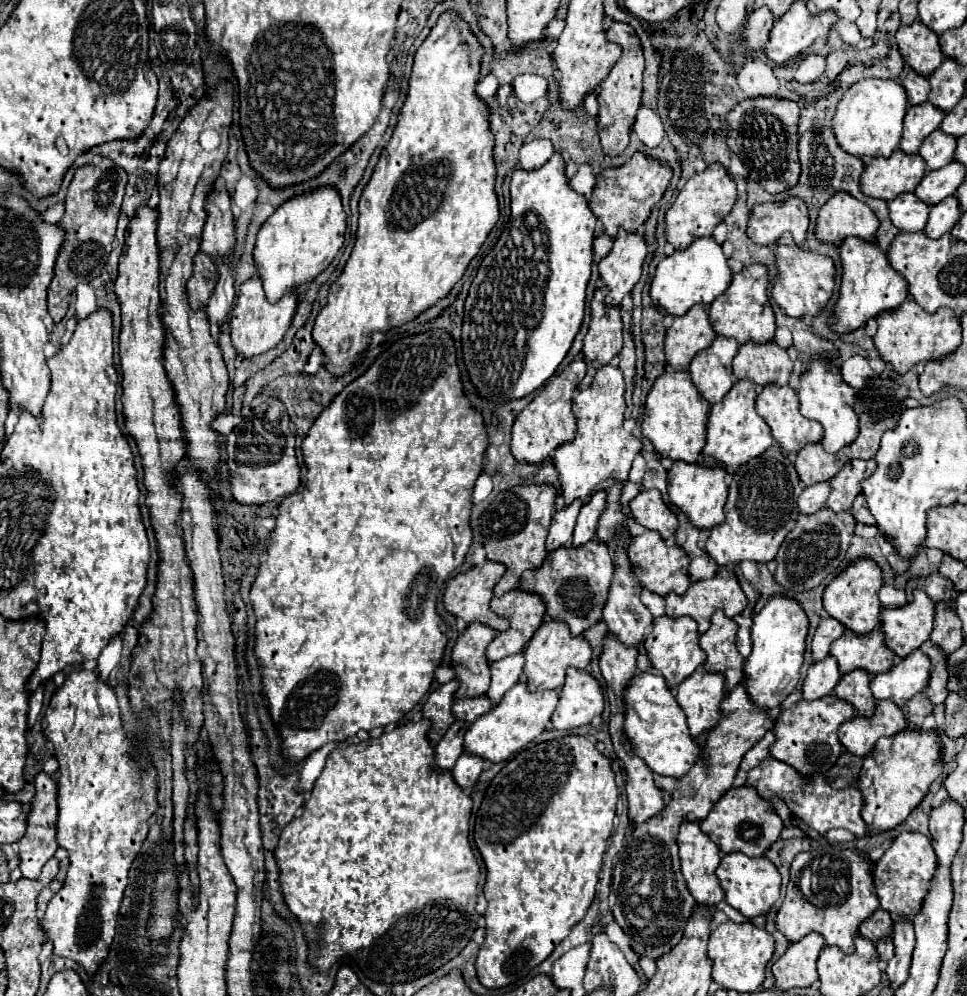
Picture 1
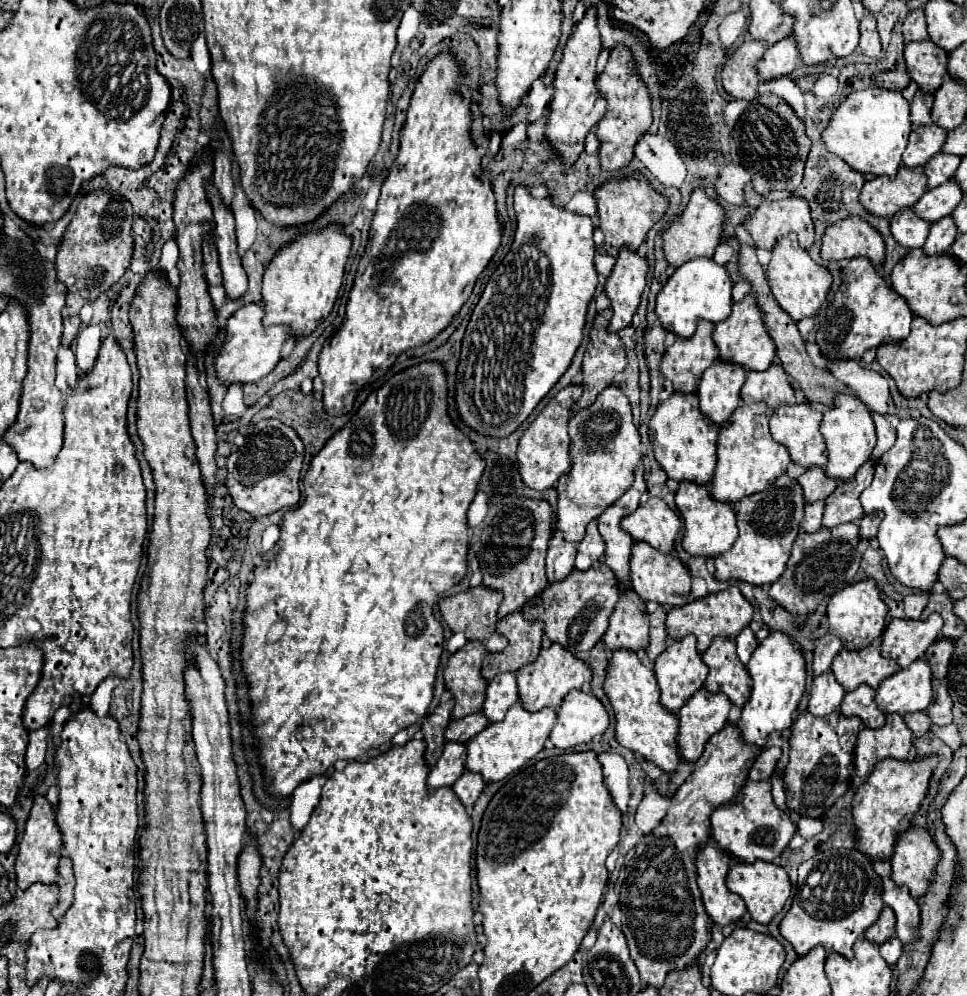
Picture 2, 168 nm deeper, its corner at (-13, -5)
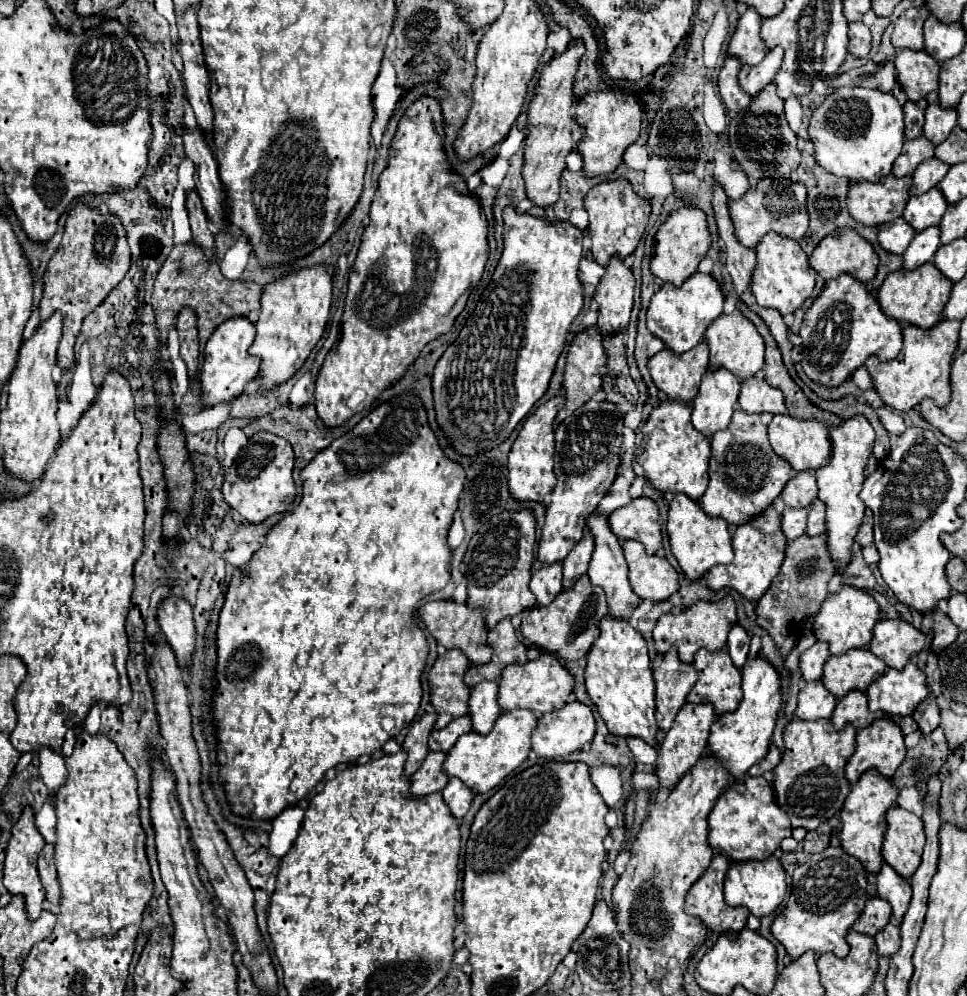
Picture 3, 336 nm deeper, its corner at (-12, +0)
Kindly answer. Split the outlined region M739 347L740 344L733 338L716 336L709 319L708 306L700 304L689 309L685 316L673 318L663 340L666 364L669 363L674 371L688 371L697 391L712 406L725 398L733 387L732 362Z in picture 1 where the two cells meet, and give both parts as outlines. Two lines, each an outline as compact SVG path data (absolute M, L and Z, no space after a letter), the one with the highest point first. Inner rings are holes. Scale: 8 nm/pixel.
M693 306L685 316L673 318L666 330L663 340L666 364L669 363L674 371L688 371L693 357L708 349L715 339L708 306Z
M716 336L708 349L691 360L688 370L691 382L712 406L725 398L733 387L732 362L739 347L733 338Z

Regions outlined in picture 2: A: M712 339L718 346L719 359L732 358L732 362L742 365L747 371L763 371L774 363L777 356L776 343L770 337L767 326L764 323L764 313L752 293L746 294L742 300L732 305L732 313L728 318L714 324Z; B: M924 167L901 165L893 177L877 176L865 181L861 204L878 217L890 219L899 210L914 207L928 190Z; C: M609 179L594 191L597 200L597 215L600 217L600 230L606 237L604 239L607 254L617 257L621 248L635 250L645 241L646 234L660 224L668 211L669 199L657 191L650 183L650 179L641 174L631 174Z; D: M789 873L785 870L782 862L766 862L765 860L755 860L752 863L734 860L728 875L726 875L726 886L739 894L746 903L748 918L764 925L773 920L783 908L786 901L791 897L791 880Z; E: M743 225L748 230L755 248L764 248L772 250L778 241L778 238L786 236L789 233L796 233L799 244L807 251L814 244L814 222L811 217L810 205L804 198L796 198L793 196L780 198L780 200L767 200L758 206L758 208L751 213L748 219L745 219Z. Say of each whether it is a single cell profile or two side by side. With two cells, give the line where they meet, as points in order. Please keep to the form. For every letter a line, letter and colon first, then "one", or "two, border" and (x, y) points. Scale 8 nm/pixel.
A: one
B: one
C: one
D: one
E: one

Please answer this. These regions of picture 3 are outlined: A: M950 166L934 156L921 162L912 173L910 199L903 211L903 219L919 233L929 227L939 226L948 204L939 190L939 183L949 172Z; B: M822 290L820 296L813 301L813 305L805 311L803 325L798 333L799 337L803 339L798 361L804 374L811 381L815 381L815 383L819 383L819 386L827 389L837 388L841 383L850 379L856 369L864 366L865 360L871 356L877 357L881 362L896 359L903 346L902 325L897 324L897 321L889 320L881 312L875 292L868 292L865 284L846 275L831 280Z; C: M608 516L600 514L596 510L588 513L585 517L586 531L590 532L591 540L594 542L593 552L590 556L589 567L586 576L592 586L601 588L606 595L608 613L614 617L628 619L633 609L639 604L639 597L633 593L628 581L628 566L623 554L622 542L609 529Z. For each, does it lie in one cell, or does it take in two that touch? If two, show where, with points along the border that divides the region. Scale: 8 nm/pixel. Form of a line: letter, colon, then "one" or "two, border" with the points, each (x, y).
A: two, border (937, 188), (931, 188), (920, 195), (910, 196)
B: one
C: one

